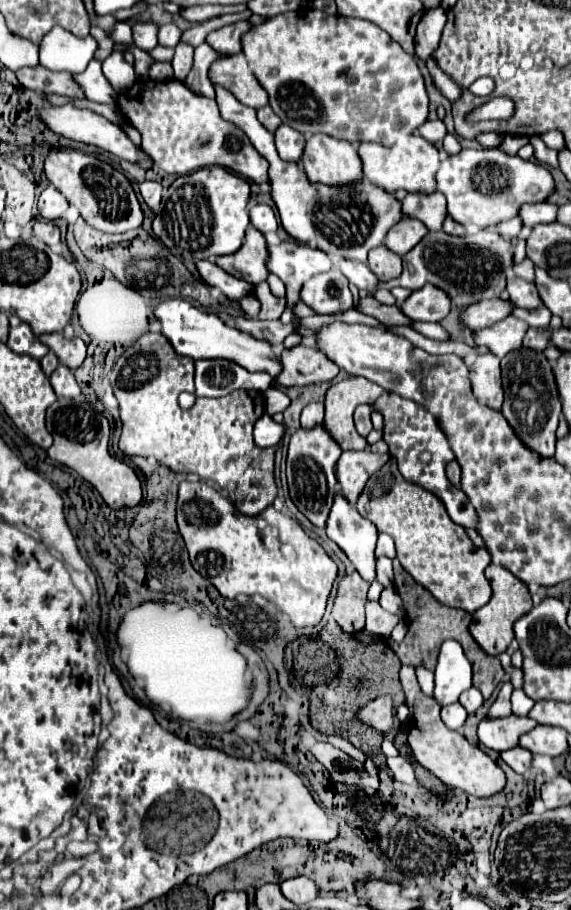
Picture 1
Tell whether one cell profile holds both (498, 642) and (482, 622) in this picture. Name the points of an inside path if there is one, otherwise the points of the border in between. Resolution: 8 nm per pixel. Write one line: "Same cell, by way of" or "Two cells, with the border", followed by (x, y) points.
Same cell, by way of (500, 641)

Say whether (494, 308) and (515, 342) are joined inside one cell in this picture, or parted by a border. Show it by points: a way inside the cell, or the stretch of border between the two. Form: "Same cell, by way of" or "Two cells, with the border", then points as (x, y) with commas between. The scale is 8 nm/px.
Two cells, with the border (472, 332), (481, 329), (486, 329), (487, 327), (490, 327), (491, 325), (494, 325), (498, 322), (507, 321), (508, 316), (512, 314)

